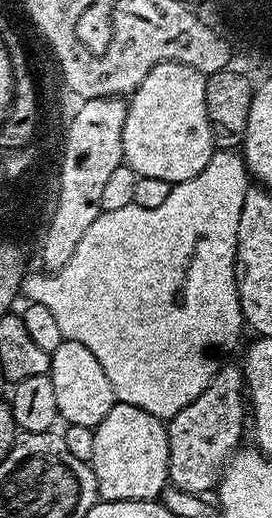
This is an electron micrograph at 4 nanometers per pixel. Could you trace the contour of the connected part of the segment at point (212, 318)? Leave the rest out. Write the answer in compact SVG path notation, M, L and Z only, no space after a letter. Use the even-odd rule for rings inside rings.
M216 149L213 150L210 161L198 177L190 177L190 181L182 181L173 186L170 197L166 197L166 202L158 205L158 209L142 209L138 206L130 206L126 209L114 209L113 211L102 211L97 220L90 225L90 229L82 236L82 241L78 242L78 247L71 254L70 261L63 265L62 269L51 273L39 273L40 275L25 274L21 292L33 303L46 305L50 309L50 314L56 318L58 325L62 328L62 337L70 341L78 341L78 345L86 345L94 357L98 357L102 369L109 379L110 385L114 385L114 393L117 400L126 405L138 405L138 409L146 409L154 417L162 420L170 420L210 381L220 370L222 361L236 347L236 342L240 339L240 330L245 330L246 324L244 314L240 308L240 298L236 288L236 242L238 241L238 217L242 217L242 205L246 201L246 193L250 186L250 176L248 167L244 163L243 154L236 149Z

